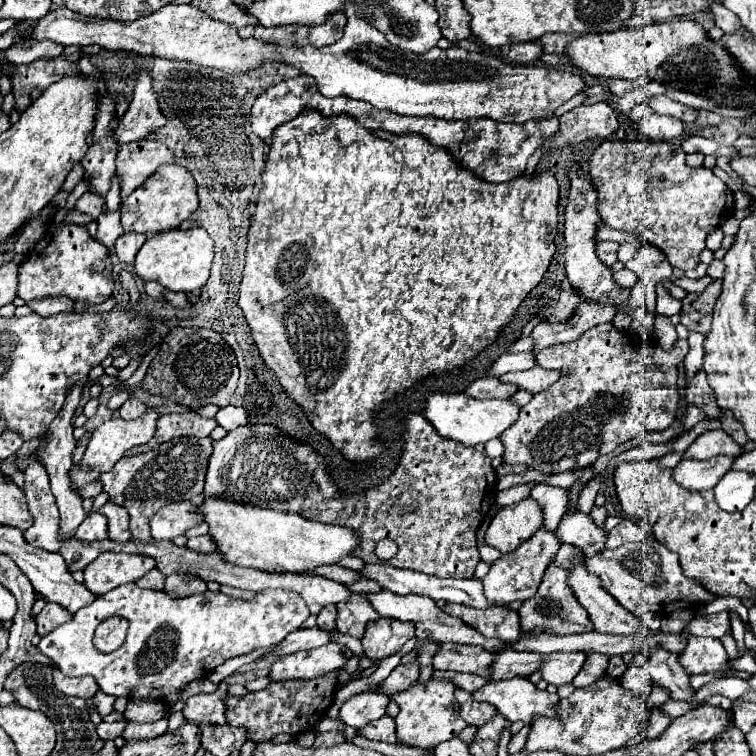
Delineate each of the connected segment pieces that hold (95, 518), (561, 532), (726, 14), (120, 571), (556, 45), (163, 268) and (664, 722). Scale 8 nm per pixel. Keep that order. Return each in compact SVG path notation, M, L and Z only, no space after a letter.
M91 513L77 527L77 539L81 541L103 541L107 539L107 519L101 513Z
M575 511L567 513L565 519L559 523L557 535L563 543L571 543L583 551L583 557L589 559L603 551L605 547L605 531L599 529L589 515Z
M709 3L707 13L715 19L715 25L719 29L723 29L727 35L731 35L735 31L743 31L739 27L739 19L735 19L735 15L731 15L731 11L727 11L721 3Z
M107 553L99 555L95 563L89 563L83 573L85 581L83 585L93 593L93 595L103 595L119 585L135 583L143 575L147 575L155 563L143 555L127 555L127 553Z
M547 33L541 37L541 45L543 45L543 51L547 51L547 53L565 55L567 35L565 33Z
M199 227L187 231L173 229L149 237L133 261L135 273L143 281L157 281L171 291L183 291L183 293L197 291L207 283L211 263L213 263L213 241L207 235L207 231Z
M653 708L649 717L649 724L647 728L647 737L645 739L653 739L659 733L662 733L671 723L673 719L663 715L658 708Z

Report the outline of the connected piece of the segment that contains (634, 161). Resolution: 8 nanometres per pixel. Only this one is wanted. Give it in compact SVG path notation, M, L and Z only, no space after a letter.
M603 141L593 151L587 169L591 183L597 189L597 211L603 223L617 231L637 233L637 237L651 237L641 241L661 249L669 263L681 271L689 271L699 265L699 253L705 249L707 235L735 213L731 189L713 175L711 169L689 167L685 163L681 141Z

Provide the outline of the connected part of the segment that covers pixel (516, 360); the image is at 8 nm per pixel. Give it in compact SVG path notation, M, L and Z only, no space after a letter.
M505 353L501 355L495 363L493 369L489 371L491 377L499 377L509 371L525 371L525 369L535 367L535 355L533 353Z

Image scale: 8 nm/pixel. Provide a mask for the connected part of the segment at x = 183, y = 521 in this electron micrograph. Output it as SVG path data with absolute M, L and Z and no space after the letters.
M179 501L179 503L167 503L161 507L149 521L153 539L173 539L177 535L183 535L189 527L201 523L199 515L195 513L195 505L191 501Z

